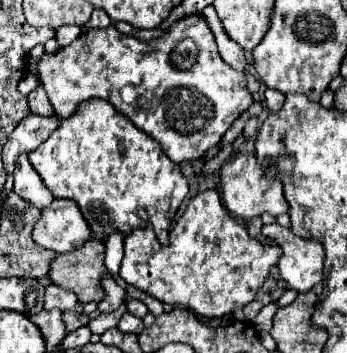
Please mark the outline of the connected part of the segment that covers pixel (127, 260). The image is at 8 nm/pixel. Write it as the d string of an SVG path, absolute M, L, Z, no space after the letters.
M211 189L189 201L185 213L169 233L167 247L155 239L151 227L135 229L125 239L119 275L125 283L163 303L185 307L201 319L215 319L251 303L281 255L279 247L261 245L251 239L245 225L231 217L219 193Z

